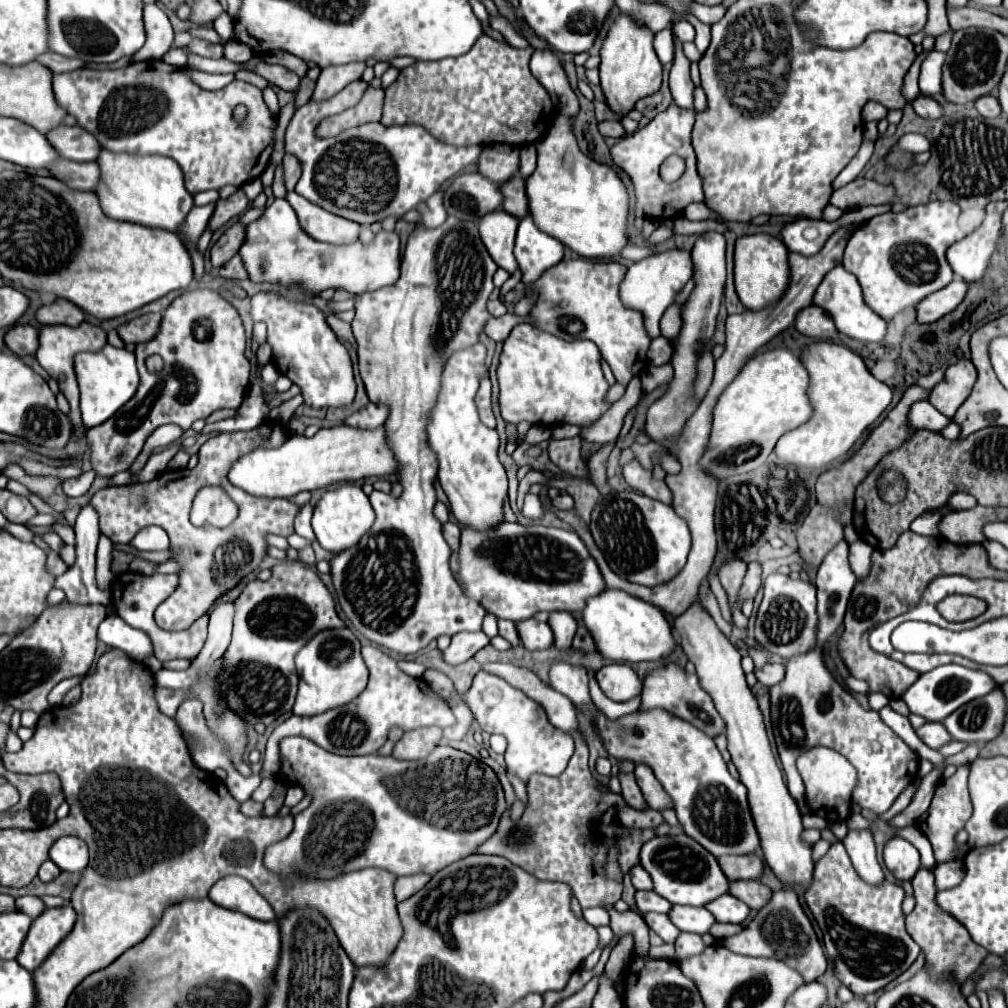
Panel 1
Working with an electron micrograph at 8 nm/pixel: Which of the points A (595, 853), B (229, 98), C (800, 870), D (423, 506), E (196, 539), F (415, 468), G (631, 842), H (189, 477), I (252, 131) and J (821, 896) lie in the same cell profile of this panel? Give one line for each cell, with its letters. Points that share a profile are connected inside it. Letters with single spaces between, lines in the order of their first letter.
A G
B I
C
D F
E H
J

